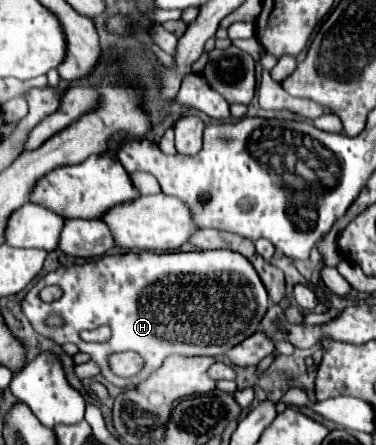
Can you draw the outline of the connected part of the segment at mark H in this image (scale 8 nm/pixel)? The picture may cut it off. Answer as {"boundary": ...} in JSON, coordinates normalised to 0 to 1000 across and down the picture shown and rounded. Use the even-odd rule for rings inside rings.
{"boundary":[[[574,560],[574,564],[511,564],[511,569],[404,569],[404,564],[372,564],[372,569],[314,569],[314,573],[277,573],[266,582],[234,587],[223,596],[197,600],[160,600],[128,618],[117,618],[64,667],[59,699],[90,730],[90,739],[144,762],[149,771],[202,771],[213,789],[239,793],[245,811],[255,811],[271,825],[271,843],[324,870],[351,874],[372,856],[383,856],[404,834],[415,834],[431,811],[452,798],[553,798],[553,802],[590,802],[606,784],[644,771],[654,757],[665,757],[676,744],[686,744],[686,730],[713,694],[713,658],[702,636],[691,631],[681,604],[670,591],[606,560]],[[128,640],[165,645],[170,663],[154,676],[117,681],[106,672],[106,654]],[[128,708],[160,708],[165,730],[133,735]],[[266,730],[287,730],[298,739],[298,757],[282,771],[229,771],[213,762],[218,739],[255,739]],[[319,789],[367,789],[367,798],[383,807],[383,825],[356,847],[314,847],[298,838],[287,820],[287,802],[298,793]]]}

